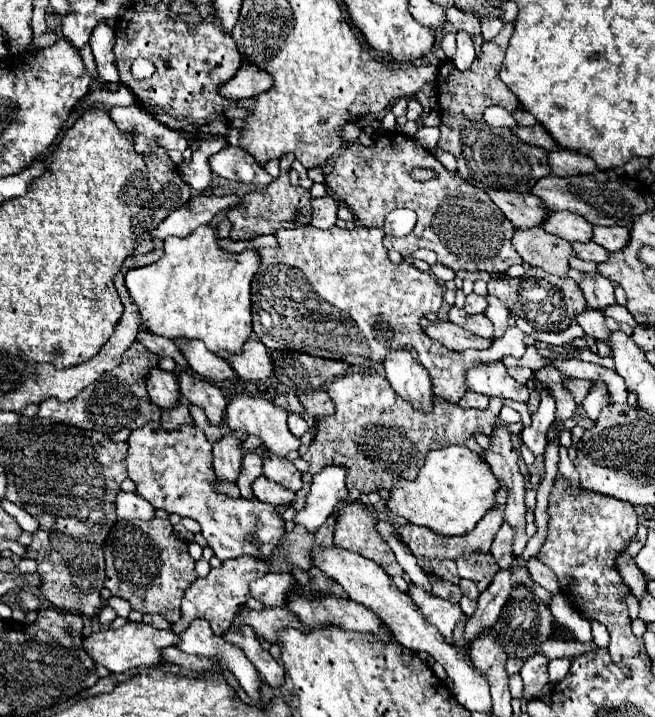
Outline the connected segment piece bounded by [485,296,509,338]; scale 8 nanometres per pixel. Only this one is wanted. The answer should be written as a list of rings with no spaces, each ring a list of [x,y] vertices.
[[[487,296],[489,300],[489,306],[487,306],[487,316],[489,320],[493,322],[495,326],[495,338],[501,338],[503,332],[507,330],[507,316],[509,316],[509,310],[495,298],[495,296]]]

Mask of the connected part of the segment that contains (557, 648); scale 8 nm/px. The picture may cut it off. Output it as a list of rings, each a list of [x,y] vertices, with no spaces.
[[[545,640],[543,646],[537,648],[537,654],[541,656],[547,656],[549,660],[555,660],[555,658],[569,658],[569,656],[575,656],[575,654],[581,654],[581,652],[587,652],[587,650],[595,650],[595,644],[593,642],[561,642],[561,640]]]

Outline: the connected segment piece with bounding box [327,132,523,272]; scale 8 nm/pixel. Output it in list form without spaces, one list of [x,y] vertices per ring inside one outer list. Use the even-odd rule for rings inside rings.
[[[383,132],[375,136],[373,146],[363,146],[361,142],[345,146],[335,158],[327,186],[341,196],[355,218],[367,228],[383,228],[385,216],[395,208],[415,210],[417,224],[409,236],[385,236],[385,248],[397,250],[403,258],[411,256],[417,248],[427,248],[437,254],[441,264],[469,272],[507,272],[509,266],[523,262],[511,246],[513,224],[495,208],[487,192],[447,172],[429,150],[401,132]],[[361,162],[365,162],[367,168],[363,168]],[[415,168],[429,168],[435,172],[435,178],[419,182],[411,176]]]

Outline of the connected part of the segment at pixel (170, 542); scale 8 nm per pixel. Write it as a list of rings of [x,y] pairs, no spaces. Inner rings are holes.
[[[167,518],[153,520],[117,520],[105,540],[107,580],[105,588],[119,596],[141,614],[161,614],[171,624],[181,618],[181,598],[191,582],[197,580],[195,560],[187,552],[187,544],[175,536]]]

